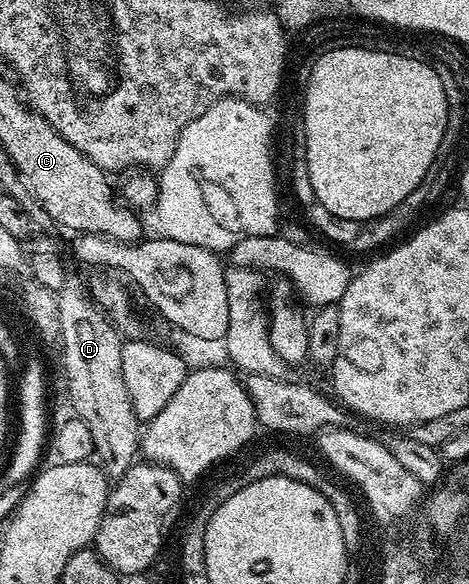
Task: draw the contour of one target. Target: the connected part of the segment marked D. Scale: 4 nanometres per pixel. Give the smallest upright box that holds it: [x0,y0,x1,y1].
[56,274,141,481]

